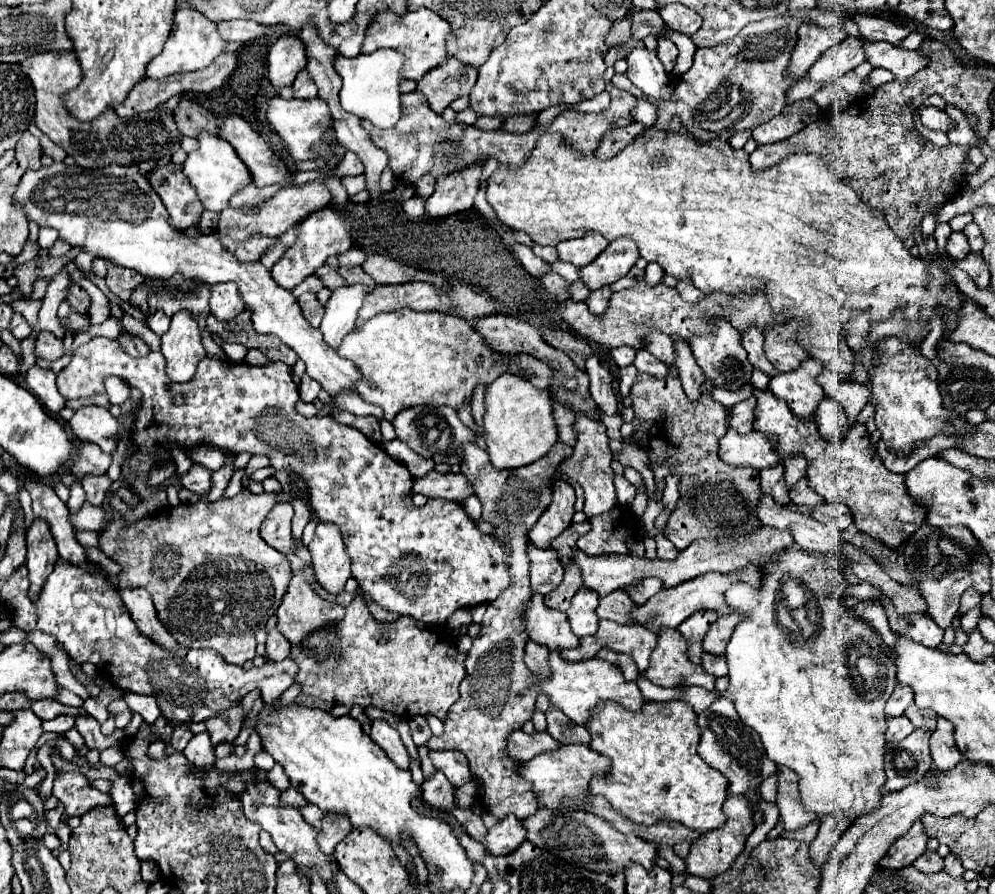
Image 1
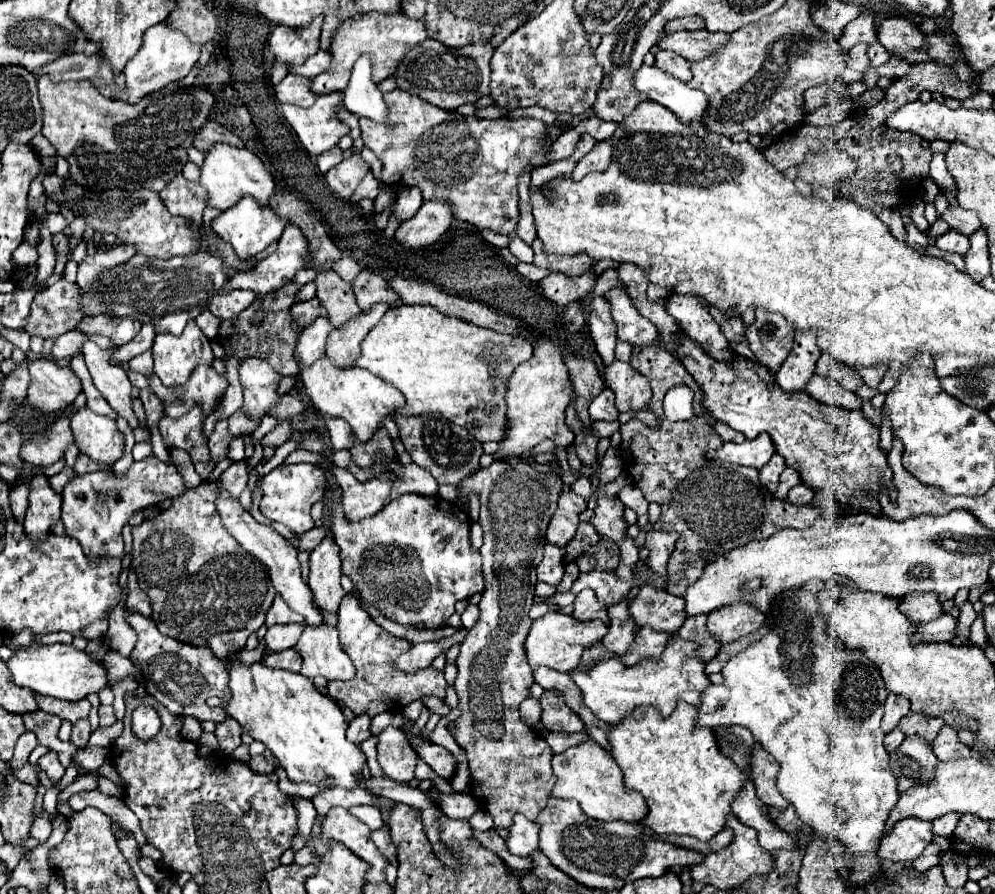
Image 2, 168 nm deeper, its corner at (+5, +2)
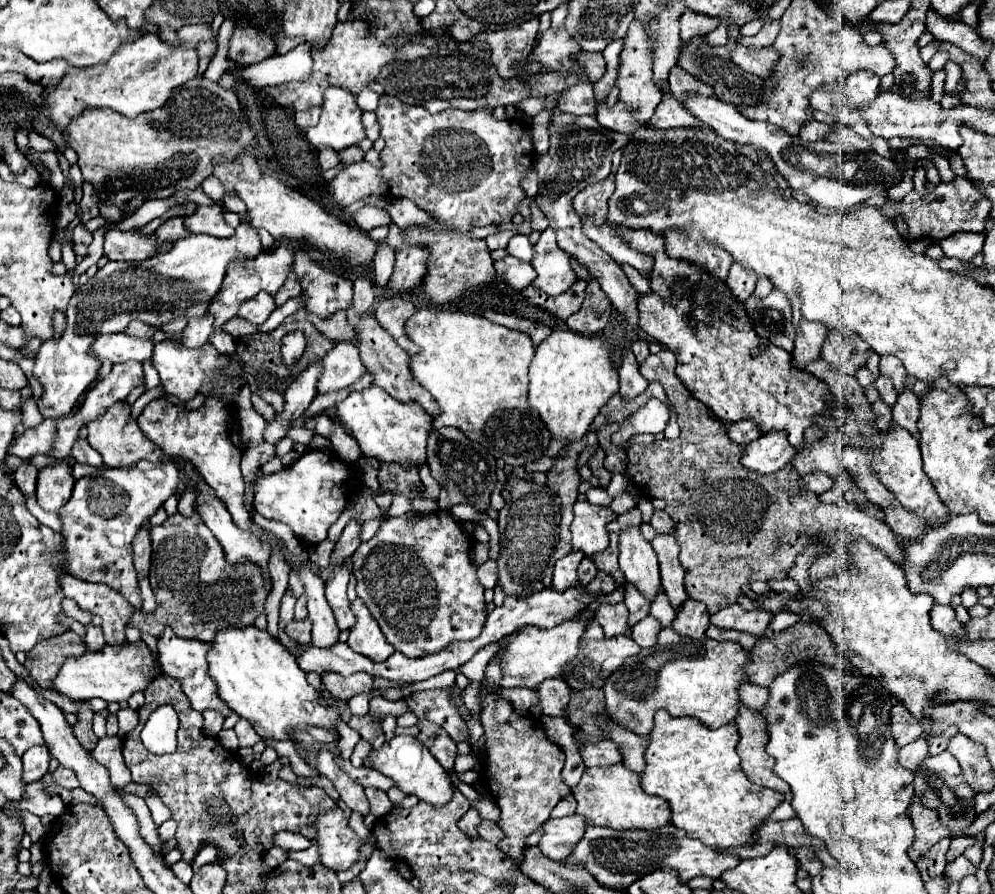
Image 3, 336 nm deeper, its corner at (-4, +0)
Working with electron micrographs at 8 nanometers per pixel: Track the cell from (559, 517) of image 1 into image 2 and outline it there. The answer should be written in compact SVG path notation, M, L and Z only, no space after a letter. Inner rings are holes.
M567 490L559 498L559 508L553 514L549 528L547 528L547 540L559 548L569 544L569 540L575 536L579 526L579 514L587 510L587 500L573 490Z

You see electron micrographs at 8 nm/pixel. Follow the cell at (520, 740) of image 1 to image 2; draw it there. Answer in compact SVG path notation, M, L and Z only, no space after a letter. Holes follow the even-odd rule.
M549 732L549 734L545 736L545 740L547 740L547 744L553 748L555 754L561 754L561 752L565 752L567 748L573 748L573 746L577 746L577 744L583 744L585 740L589 740L589 736L577 736L577 734L553 734L553 732Z

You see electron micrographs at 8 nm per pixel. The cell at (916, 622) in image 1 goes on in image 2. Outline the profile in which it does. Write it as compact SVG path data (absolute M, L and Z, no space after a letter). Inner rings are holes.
M943 614L929 624L919 624L915 642L917 640L921 640L921 642L949 642L955 638L955 630L957 630L957 618L953 618L951 614Z

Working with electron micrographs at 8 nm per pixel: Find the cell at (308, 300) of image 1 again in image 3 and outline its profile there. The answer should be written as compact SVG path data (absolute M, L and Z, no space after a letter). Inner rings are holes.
M338 310L336 314L330 314L328 318L318 318L316 314L308 312L308 320L316 326L316 330L324 338L328 338L332 342L342 342L342 340L352 342L354 340L354 330L350 330L350 324L346 322L344 310Z

